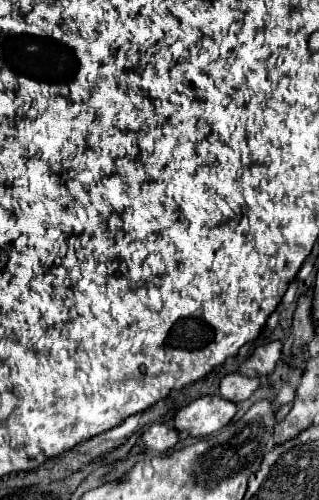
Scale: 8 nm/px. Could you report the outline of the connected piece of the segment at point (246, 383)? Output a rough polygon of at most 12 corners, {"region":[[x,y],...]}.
{"region":[[230,373],[220,381],[220,395],[246,401],[260,379]]}

